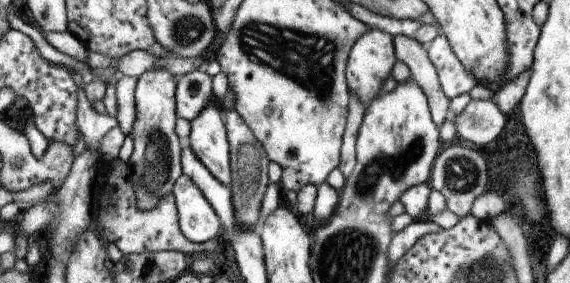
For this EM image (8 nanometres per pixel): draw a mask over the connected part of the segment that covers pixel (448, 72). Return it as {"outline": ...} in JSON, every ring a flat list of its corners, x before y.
{"outline":[[444,32,430,44,430,56,440,70,442,88,446,90,446,94,452,100,468,94,472,88,476,88,480,84,480,80,476,80,468,72,464,62,458,58,458,54,454,52,454,48,450,44,450,38]]}

